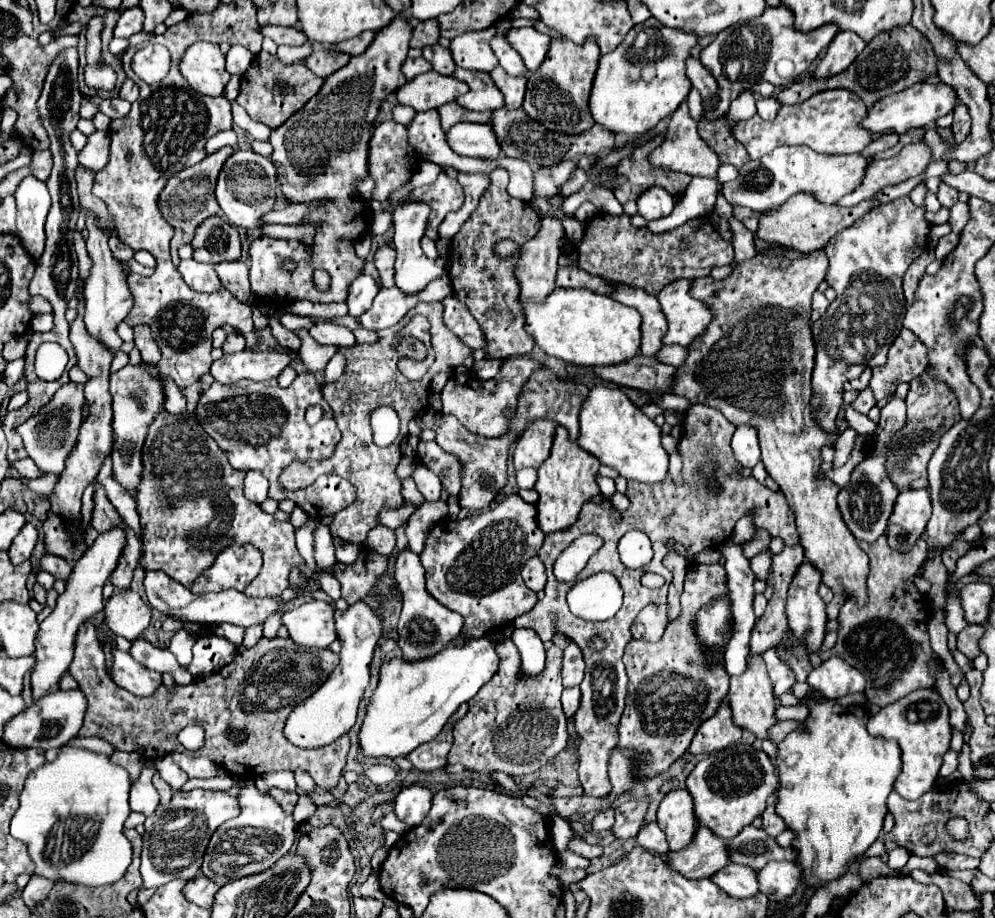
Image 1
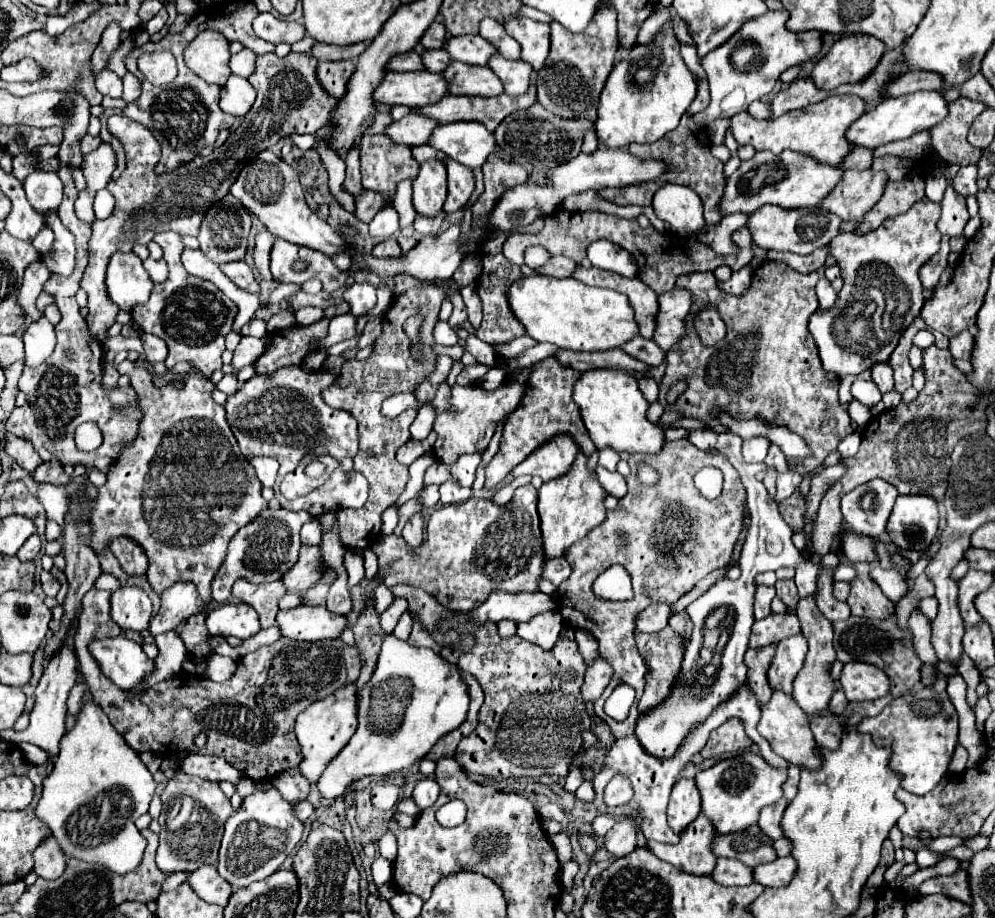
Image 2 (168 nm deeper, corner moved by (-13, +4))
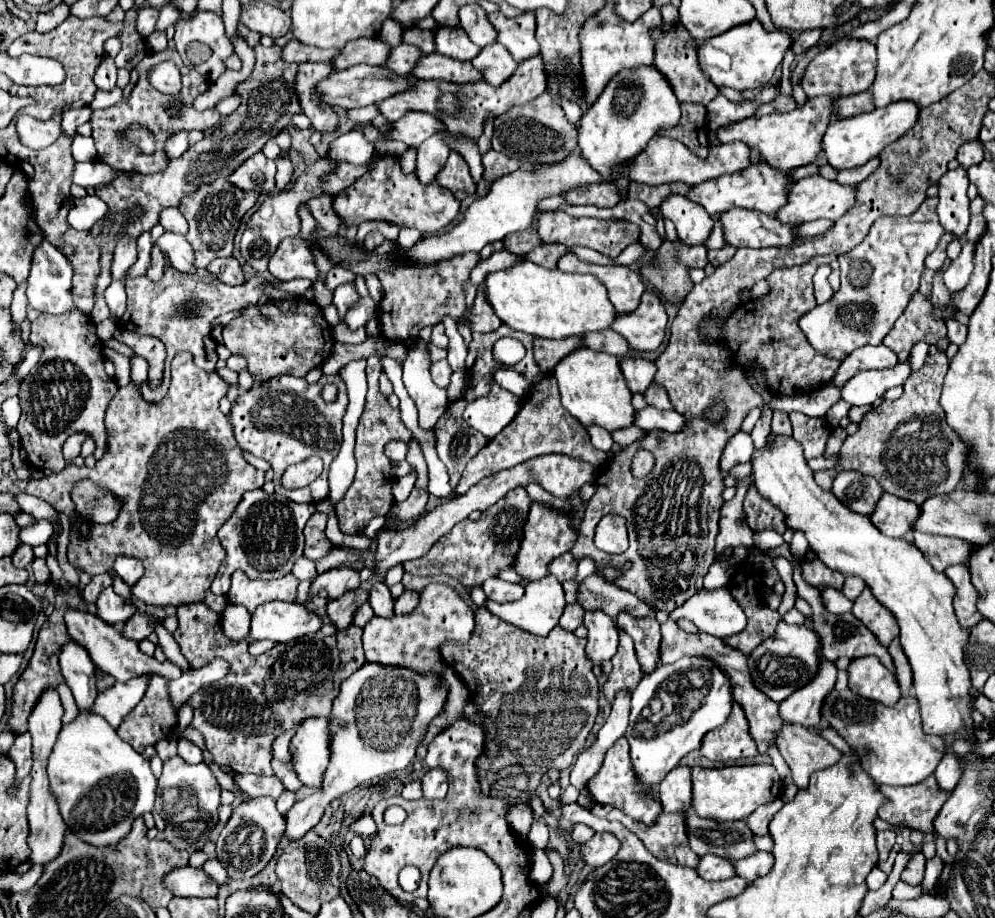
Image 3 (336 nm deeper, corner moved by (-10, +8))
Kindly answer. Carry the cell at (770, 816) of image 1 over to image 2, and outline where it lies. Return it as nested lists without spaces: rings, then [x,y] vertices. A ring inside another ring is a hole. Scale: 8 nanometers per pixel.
[[[780,798],[778,802],[774,802],[774,804],[766,806],[766,808],[762,808],[762,812],[760,812],[758,826],[760,826],[760,830],[762,830],[766,836],[770,836],[772,840],[782,838],[780,820],[782,820],[782,816],[784,816],[786,806],[788,806],[788,800],[786,800],[786,798]]]

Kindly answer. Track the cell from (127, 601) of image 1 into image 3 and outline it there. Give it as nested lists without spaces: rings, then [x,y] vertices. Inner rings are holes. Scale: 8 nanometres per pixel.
[[[105,588],[99,594],[97,608],[99,608],[99,618],[105,620],[107,624],[113,624],[113,626],[125,624],[137,612],[135,602],[125,600],[123,596],[115,594],[113,588]]]

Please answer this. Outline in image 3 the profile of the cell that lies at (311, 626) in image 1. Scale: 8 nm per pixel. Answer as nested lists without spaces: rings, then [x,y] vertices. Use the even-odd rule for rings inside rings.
[[[265,602],[261,604],[251,618],[251,638],[253,640],[263,640],[269,638],[273,642],[289,642],[313,632],[319,632],[323,626],[323,620],[319,614],[315,614],[313,610],[309,610],[307,606],[299,604],[299,602]]]

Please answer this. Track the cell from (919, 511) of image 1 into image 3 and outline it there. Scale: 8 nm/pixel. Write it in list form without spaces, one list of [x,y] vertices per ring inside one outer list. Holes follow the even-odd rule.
[[[883,494],[871,514],[871,522],[885,534],[903,538],[909,530],[913,530],[915,520],[919,518],[919,506],[911,500],[897,498],[893,494]]]

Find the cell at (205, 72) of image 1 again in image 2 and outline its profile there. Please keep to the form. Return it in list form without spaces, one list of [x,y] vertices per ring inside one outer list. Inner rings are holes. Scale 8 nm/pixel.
[[[218,30],[200,32],[186,48],[184,48],[186,66],[204,78],[210,84],[224,86],[230,72],[230,50],[228,40]]]

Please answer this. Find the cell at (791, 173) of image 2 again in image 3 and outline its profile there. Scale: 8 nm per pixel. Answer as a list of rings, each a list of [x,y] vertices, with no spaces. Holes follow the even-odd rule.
[[[759,160],[757,164],[751,164],[751,168],[743,168],[743,172],[735,172],[735,176],[719,176],[719,180],[707,180],[703,184],[693,186],[687,198],[701,204],[711,216],[723,214],[737,206],[753,208],[765,214],[775,214],[777,208],[783,208],[783,204],[787,204],[787,192],[791,184],[791,172],[771,168],[771,164]]]

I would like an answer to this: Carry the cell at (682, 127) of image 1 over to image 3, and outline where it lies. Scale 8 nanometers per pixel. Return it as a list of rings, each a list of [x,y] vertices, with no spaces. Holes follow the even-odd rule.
[[[683,26],[671,28],[671,32],[667,32],[667,34],[655,32],[655,40],[657,40],[657,46],[655,46],[655,68],[667,76],[667,80],[671,82],[679,102],[711,102],[719,94],[717,86],[711,84],[711,80],[707,80],[707,76],[701,72],[699,62],[697,62],[695,42],[685,32]]]

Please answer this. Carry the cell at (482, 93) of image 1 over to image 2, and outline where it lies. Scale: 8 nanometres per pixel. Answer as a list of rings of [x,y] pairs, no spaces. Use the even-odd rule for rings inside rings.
[[[450,62],[442,72],[452,94],[468,96],[498,96],[504,92],[502,82],[486,66],[470,66],[462,62]]]

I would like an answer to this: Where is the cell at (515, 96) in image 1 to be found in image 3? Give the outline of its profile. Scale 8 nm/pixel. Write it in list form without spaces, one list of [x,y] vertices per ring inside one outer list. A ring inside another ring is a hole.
[[[489,44],[481,50],[481,54],[471,60],[471,64],[483,72],[485,82],[499,86],[503,84],[503,80],[509,80],[509,76],[515,74],[517,62],[513,60],[513,56],[507,52],[507,48],[503,48],[501,44]]]

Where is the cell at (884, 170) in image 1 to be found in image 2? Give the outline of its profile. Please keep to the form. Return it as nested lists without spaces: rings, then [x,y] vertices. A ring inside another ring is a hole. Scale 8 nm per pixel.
[[[848,170],[830,194],[820,200],[818,208],[836,214],[842,220],[858,220],[876,204],[878,196],[882,196],[886,182],[884,172]]]

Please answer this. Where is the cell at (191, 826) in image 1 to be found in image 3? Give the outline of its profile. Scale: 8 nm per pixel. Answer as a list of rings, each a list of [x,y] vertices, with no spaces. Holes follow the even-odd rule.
[[[179,756],[165,760],[163,774],[159,778],[159,792],[155,798],[155,810],[165,820],[165,830],[161,832],[161,838],[179,850],[187,852],[203,850],[205,844],[211,840],[211,834],[219,822],[217,818],[219,794],[221,788],[205,762],[185,764]]]

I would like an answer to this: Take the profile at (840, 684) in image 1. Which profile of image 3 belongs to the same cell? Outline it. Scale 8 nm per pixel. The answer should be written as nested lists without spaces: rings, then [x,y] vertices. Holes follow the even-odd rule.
[[[863,656],[851,660],[847,672],[849,672],[849,688],[857,696],[883,702],[885,706],[895,704],[901,696],[895,676],[881,664],[877,656]]]

